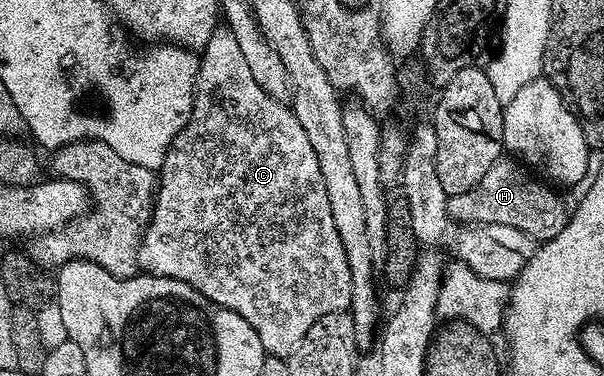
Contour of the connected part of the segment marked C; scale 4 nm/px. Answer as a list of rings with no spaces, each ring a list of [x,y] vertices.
[[[219,25],[213,30],[211,41],[207,41],[207,45],[200,52],[197,64],[197,84],[193,90],[193,112],[187,121],[187,125],[175,137],[175,141],[169,147],[169,152],[165,154],[163,165],[159,168],[157,197],[153,200],[153,209],[149,216],[149,226],[145,228],[145,233],[141,237],[141,243],[137,246],[137,265],[146,275],[158,275],[159,277],[171,277],[179,281],[187,281],[187,285],[191,285],[191,289],[203,293],[203,297],[207,297],[215,305],[239,313],[239,317],[243,317],[243,321],[247,321],[247,325],[251,325],[251,329],[255,329],[255,333],[259,333],[259,341],[263,341],[263,349],[266,356],[269,357],[287,357],[290,355],[295,349],[295,345],[299,345],[299,341],[303,341],[303,333],[307,333],[307,329],[311,329],[311,325],[315,325],[315,321],[319,321],[319,317],[323,317],[323,313],[348,311],[353,300],[351,269],[347,263],[347,253],[343,249],[343,241],[339,241],[339,229],[335,229],[335,220],[331,218],[331,204],[327,201],[327,185],[323,185],[323,173],[319,173],[319,160],[315,157],[315,149],[311,149],[311,141],[307,141],[307,133],[303,133],[303,125],[299,125],[292,106],[286,105],[282,100],[271,97],[266,91],[259,89],[259,81],[255,81],[251,68],[249,68],[247,61],[243,58],[243,52],[239,50],[239,44],[235,41],[235,33],[231,33],[228,27],[224,25]]]

